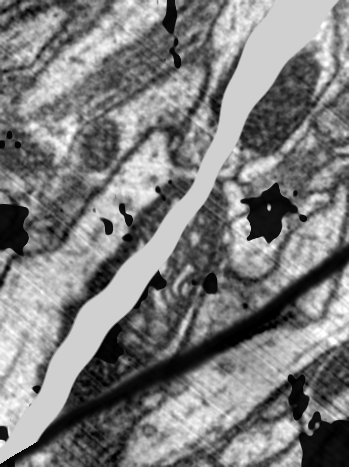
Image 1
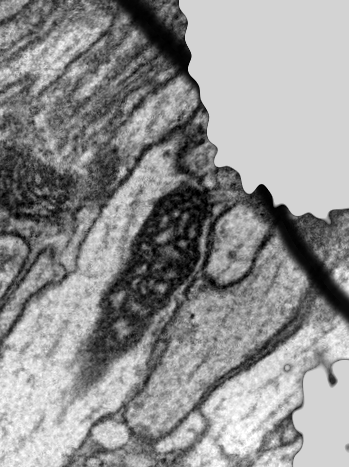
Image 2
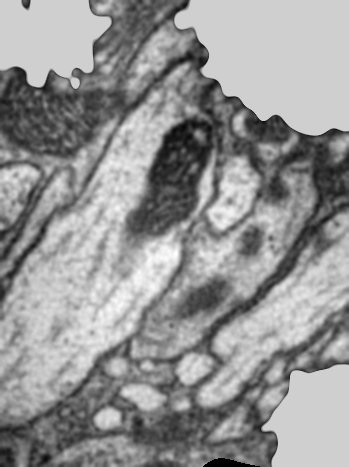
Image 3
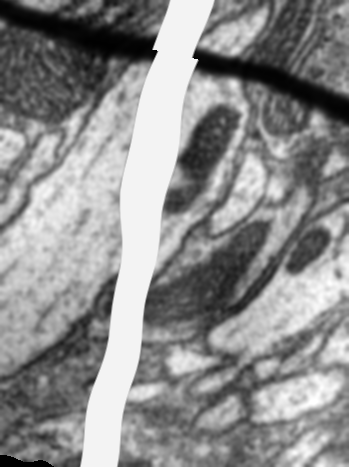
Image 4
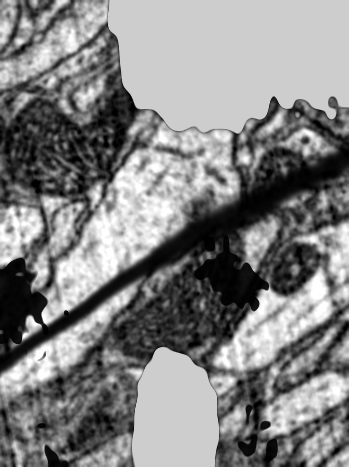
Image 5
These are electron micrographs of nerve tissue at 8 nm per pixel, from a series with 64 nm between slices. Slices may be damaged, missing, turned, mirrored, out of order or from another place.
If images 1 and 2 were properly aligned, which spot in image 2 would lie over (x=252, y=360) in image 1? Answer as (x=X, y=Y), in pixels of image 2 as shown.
(x=263, y=390)

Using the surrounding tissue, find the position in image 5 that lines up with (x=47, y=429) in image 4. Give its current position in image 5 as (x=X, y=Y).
(x=77, y=465)

